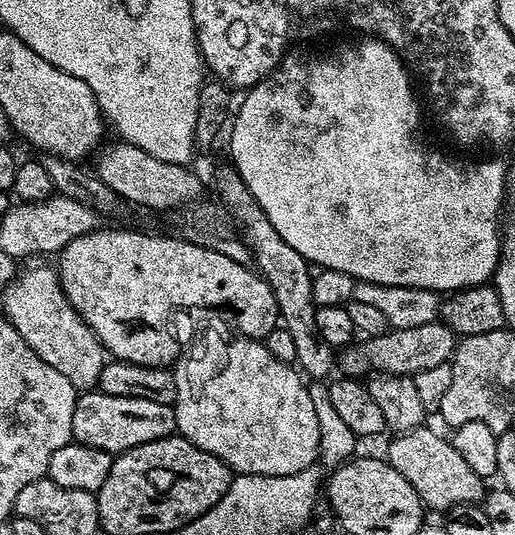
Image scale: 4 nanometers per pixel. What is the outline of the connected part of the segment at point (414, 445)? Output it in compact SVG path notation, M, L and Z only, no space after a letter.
M422 425L393 437L389 443L387 462L396 471L403 473L403 477L407 477L411 489L415 489L426 508L445 513L449 511L448 507L460 508L462 505L476 504L483 495L483 480L471 470L467 461L463 461L463 457L459 457L446 436L444 439L427 428L428 426Z

